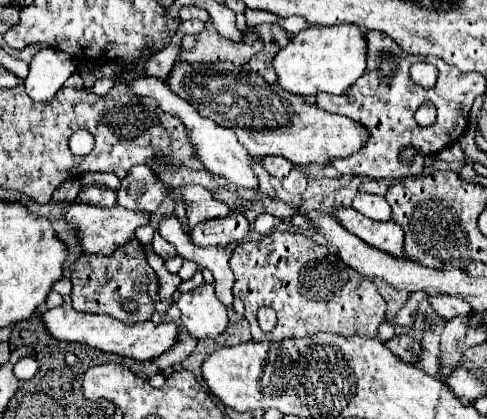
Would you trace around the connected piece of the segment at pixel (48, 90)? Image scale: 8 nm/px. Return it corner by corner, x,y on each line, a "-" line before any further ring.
43,47
29,63
29,75
23,85
33,101
45,103
55,97
55,93
75,69
77,61
73,55
55,47

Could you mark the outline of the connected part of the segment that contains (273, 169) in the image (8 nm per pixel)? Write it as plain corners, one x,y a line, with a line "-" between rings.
265,157
265,159
261,159
261,163
263,163
263,167
265,167
265,171
267,171
269,175
279,177
279,179
287,177
289,171
293,169
293,163
289,163
289,161
283,159
283,157

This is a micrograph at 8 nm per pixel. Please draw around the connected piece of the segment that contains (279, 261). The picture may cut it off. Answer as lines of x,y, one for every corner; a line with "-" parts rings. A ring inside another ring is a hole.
273,231
271,235
265,235
265,237
261,237
259,241
249,241
249,243
239,245
237,251
233,253
233,271
235,271
235,287
233,287
233,293
235,293
235,297
239,297
239,299
243,301
243,305
245,305
245,319
247,319
249,325
251,325
253,341
277,341
277,339
285,339
285,337
289,337
289,335
309,335
309,333
313,333
313,331
331,331
331,333
341,333
341,335
377,337
377,327
379,327
379,325
383,323
383,319
385,319
385,301
383,301
383,297
379,295
375,283
373,283
369,277
365,277
365,275
361,275
359,271
355,271
353,267
345,265
329,247
323,247
323,245
315,243
309,235
303,235
303,233
-
263,305
273,307
275,313
277,313
277,325
275,325
275,329
269,331
269,333
263,333
263,331
259,329
259,325
257,325
257,309
263,307

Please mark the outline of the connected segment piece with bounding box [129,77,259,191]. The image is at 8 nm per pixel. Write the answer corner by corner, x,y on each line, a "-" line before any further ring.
147,77
147,79
135,79
129,83
133,91
137,91
137,95
149,95
153,99
157,99
161,103
161,109
165,113
171,113
171,115
177,115
183,119
185,123
185,129
189,131
189,139
193,143
193,147
197,147
197,155
199,159
205,163
205,167
215,173
215,175
221,175
225,177
231,185
237,185
237,187
243,187
243,189
251,189
251,191
257,191
259,189
259,179
257,175
253,173
253,165
255,165
255,157
251,157
247,153
247,149
237,141
237,135
233,129
227,129
227,127
221,127
217,125
215,121
207,119
207,117
201,117
195,107
191,107
189,103
185,103
181,97
173,95
171,91
167,91
165,83
157,77

